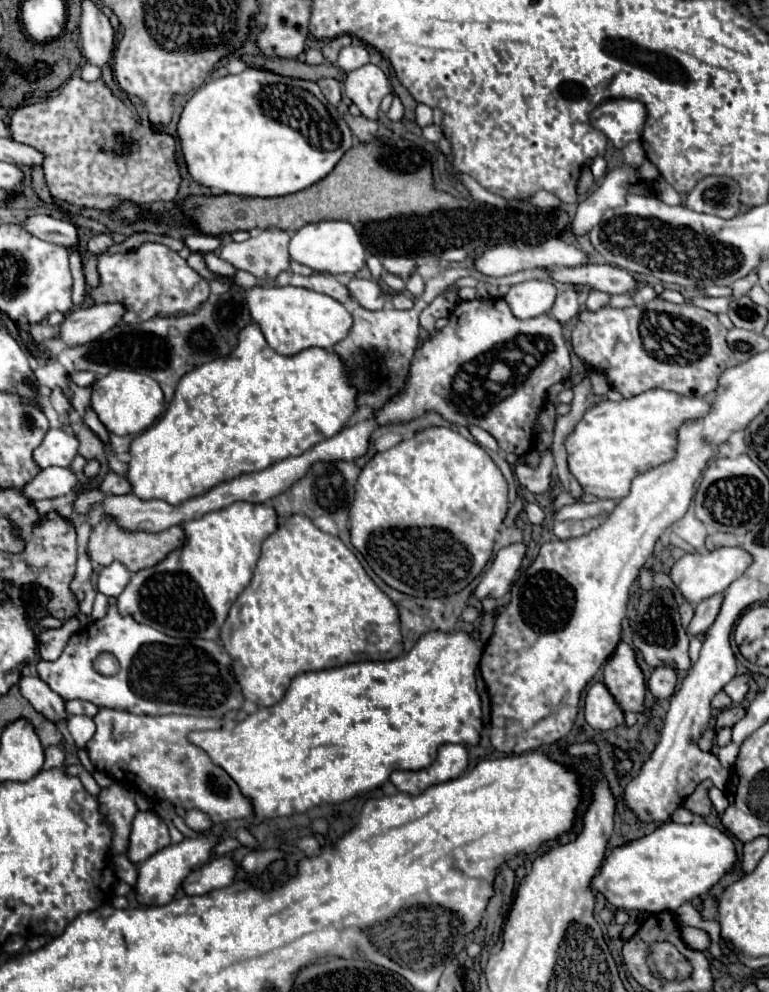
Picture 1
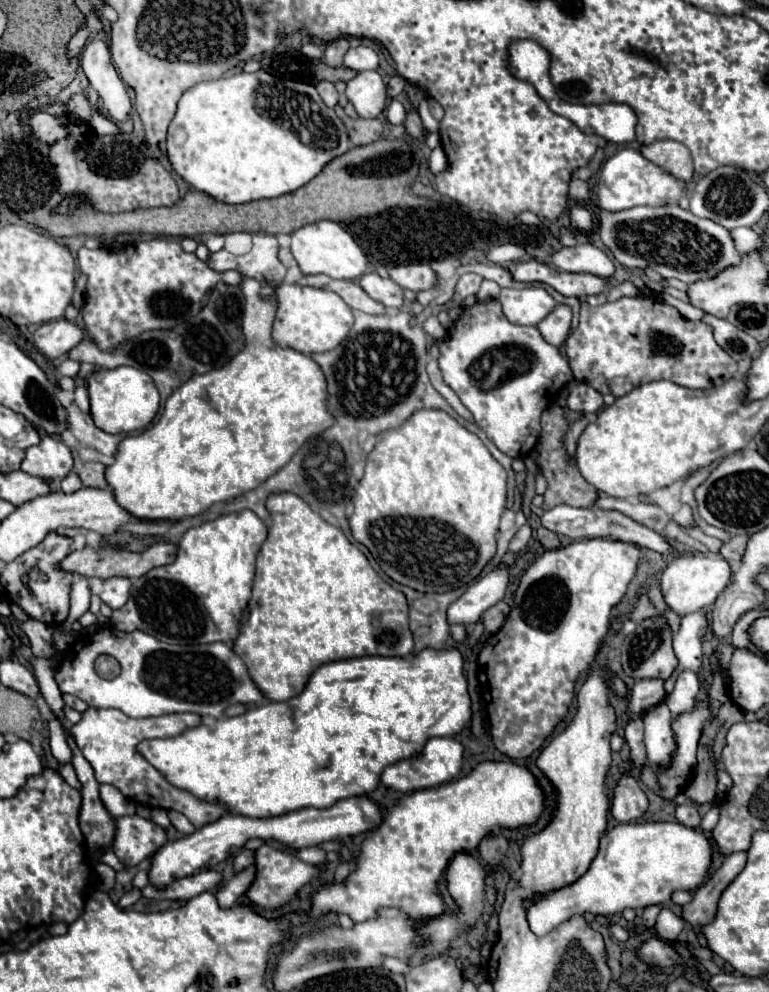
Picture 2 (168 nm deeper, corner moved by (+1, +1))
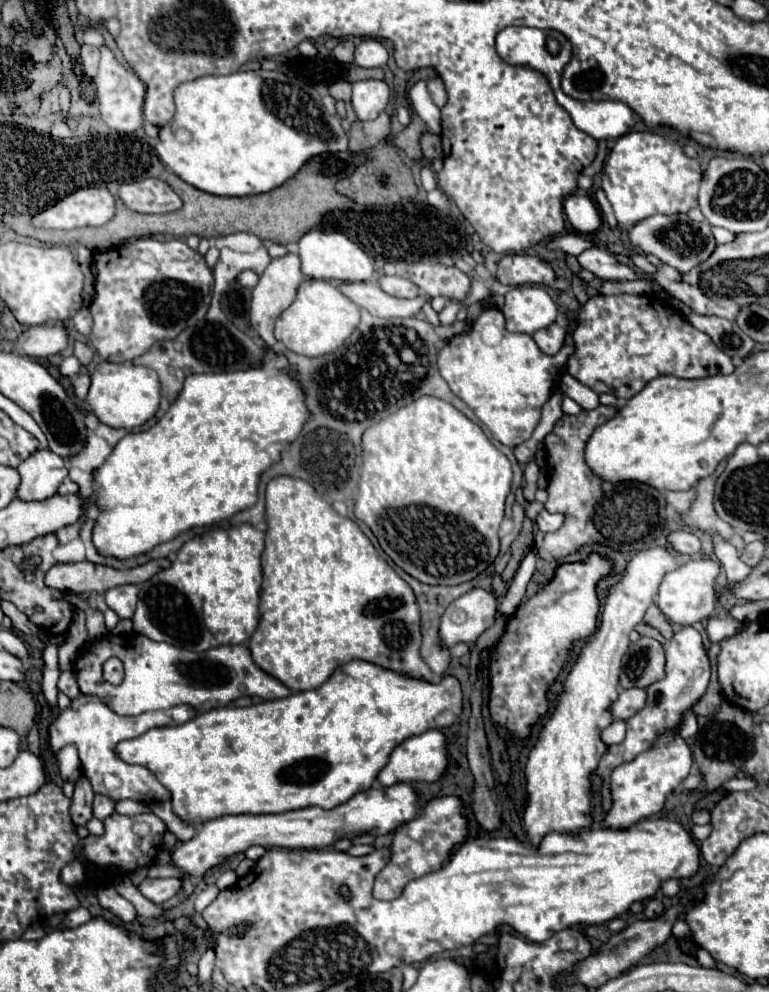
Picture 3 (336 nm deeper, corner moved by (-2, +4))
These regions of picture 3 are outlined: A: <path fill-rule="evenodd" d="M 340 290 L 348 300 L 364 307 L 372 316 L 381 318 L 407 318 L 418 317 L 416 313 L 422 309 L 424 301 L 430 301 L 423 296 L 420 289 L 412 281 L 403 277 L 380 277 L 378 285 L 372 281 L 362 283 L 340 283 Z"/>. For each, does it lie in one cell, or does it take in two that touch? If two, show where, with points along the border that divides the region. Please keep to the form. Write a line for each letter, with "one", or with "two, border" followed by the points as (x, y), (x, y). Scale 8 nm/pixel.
A: two, border (377, 286), (387, 294), (403, 298), (413, 298), (421, 294)

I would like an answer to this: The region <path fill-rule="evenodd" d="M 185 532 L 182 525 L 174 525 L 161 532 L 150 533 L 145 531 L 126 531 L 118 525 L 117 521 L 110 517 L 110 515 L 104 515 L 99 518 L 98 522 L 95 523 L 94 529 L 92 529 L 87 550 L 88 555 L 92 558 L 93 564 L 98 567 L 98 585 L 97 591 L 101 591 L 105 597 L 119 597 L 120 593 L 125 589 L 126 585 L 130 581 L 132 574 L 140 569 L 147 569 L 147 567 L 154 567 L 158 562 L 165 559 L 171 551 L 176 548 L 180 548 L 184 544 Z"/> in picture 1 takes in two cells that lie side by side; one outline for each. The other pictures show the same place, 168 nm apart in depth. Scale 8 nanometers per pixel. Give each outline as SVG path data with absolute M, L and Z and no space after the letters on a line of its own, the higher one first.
M102 514L98 522L95 523L94 529L92 529L87 550L96 567L102 568L105 565L113 564L113 561L118 561L123 563L128 571L134 574L140 569L154 567L162 559L165 559L171 551L180 548L184 541L186 539L182 525L174 525L174 527L169 527L169 529L157 533L126 531L118 525L113 517Z
M118 561L113 564L98 568L97 591L101 591L105 597L119 597L130 581L132 574L128 568Z

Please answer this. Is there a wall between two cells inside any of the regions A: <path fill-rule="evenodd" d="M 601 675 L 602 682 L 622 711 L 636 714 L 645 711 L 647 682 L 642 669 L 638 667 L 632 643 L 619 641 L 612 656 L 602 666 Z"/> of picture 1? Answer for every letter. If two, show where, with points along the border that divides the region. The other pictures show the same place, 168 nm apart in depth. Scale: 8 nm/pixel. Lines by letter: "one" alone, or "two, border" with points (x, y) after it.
A: one

